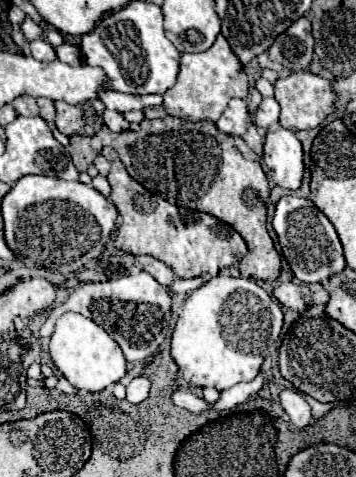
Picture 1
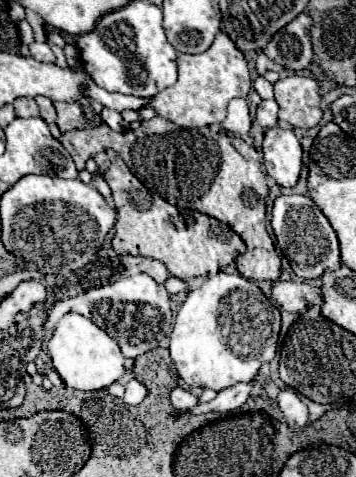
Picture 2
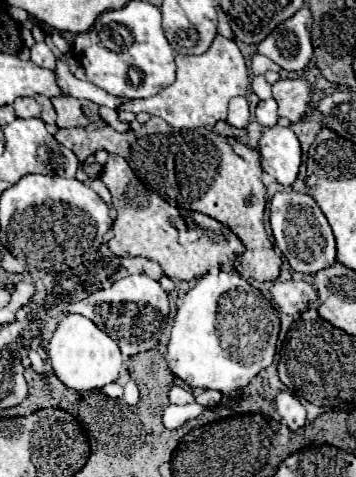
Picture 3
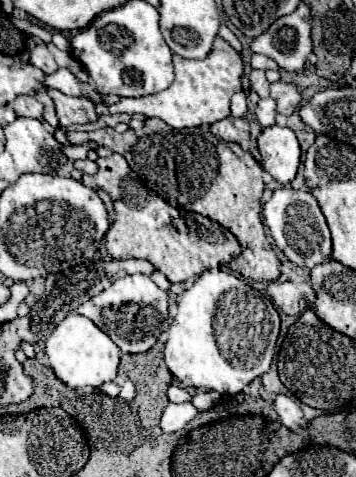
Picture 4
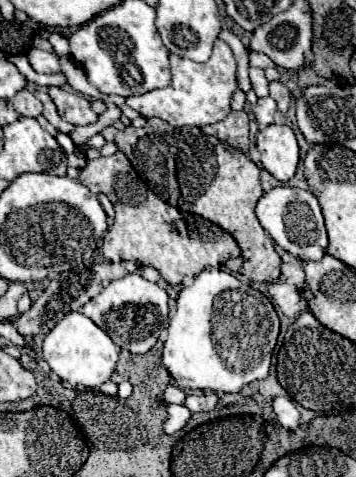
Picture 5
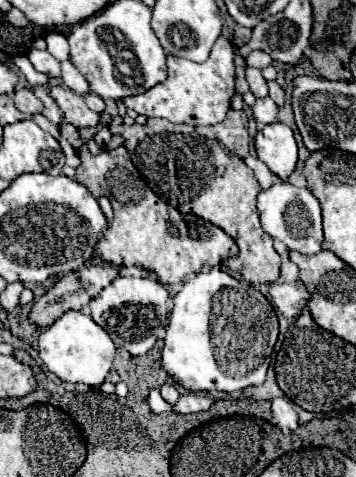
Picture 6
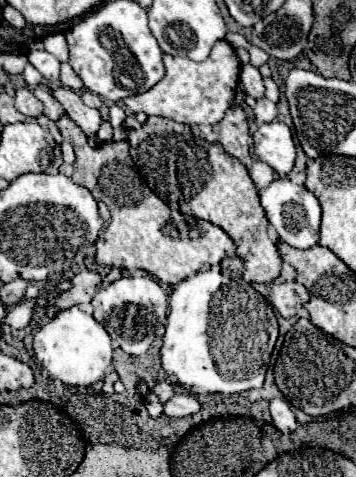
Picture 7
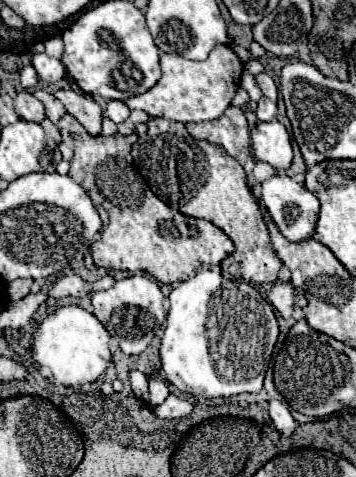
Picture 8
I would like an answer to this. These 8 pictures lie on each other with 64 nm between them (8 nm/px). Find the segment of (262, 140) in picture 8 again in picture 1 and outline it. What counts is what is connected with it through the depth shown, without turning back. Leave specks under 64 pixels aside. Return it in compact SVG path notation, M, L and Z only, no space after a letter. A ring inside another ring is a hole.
M278 126L268 132L264 144L264 172L268 180L286 190L298 190L302 186L304 154L294 130Z

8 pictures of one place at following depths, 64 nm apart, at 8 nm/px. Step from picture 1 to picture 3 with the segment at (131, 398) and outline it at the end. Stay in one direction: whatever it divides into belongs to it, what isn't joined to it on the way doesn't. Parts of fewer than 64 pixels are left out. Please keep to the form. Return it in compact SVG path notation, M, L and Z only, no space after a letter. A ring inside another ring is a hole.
M130 380L126 386L124 386L124 402L126 404L136 404L138 400L140 400L140 390L138 390L138 386L136 386L136 382L134 380Z

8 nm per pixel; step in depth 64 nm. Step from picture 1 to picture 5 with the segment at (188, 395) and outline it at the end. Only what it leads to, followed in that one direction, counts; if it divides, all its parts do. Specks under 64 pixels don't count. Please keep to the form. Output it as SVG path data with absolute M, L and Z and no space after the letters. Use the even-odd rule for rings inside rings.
M170 384L164 392L164 400L166 400L166 404L182 404L186 400L186 392L182 388Z

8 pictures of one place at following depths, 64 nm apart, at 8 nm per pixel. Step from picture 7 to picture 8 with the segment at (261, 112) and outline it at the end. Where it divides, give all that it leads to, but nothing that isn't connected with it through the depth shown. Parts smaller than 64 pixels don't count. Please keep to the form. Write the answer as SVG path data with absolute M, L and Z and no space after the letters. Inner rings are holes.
M260 98L258 100L258 108L256 108L256 118L260 122L270 122L276 118L276 102L268 100L268 98Z

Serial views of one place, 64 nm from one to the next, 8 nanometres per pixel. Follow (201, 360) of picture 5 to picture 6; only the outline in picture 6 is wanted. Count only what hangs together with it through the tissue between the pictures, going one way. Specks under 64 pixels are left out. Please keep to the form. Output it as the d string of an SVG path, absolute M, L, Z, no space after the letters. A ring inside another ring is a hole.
M220 268L202 270L174 296L162 348L162 368L176 384L192 392L240 392L266 380L276 338L278 318L262 292Z

